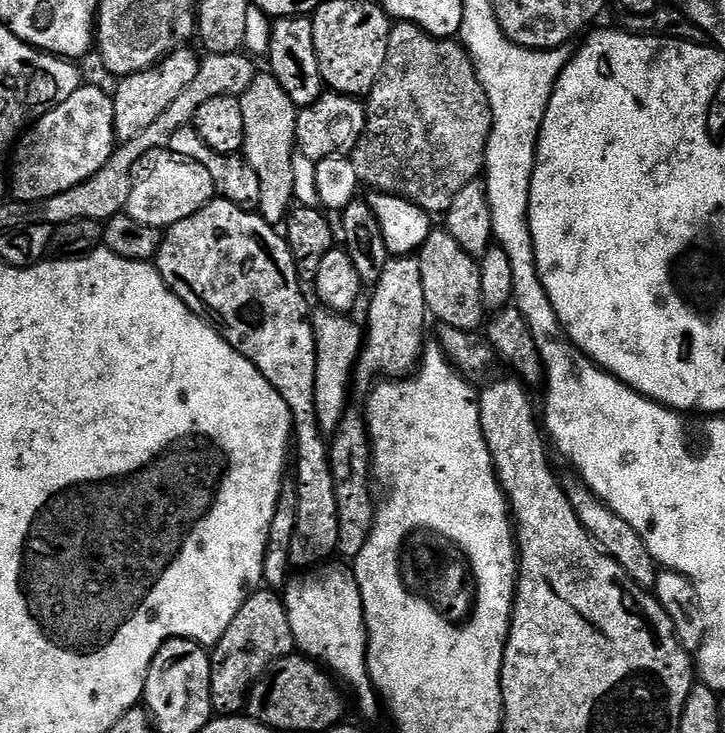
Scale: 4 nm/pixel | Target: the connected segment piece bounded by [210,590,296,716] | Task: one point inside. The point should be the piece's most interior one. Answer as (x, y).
(260, 635)

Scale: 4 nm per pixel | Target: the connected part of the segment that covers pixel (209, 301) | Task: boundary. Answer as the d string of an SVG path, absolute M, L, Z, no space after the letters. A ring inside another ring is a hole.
M214 198L202 210L182 218L164 232L160 253L154 267L166 286L200 319L208 321L236 352L241 352L282 394L292 412L294 424L294 485L298 496L297 526L290 546L291 567L311 570L331 561L338 552L338 498L334 490L334 474L330 444L322 431L316 407L318 383L318 332L308 321L308 304L304 301L302 281L287 239L255 211L239 208L223 198Z

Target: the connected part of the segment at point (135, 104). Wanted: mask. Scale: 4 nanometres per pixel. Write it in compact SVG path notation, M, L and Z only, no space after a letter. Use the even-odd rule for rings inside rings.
M177 46L152 68L123 77L117 83L120 85L112 96L117 141L138 138L138 134L147 130L161 114L166 114L167 108L178 98L178 94L182 94L182 90L186 90L186 86L190 86L190 82L198 78L201 57L195 56L190 49L188 46Z

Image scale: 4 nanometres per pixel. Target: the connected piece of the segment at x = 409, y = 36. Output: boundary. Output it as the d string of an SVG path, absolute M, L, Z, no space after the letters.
M396 22L388 39L386 62L366 97L368 121L350 159L361 185L372 192L400 196L429 214L446 214L464 187L484 171L484 155L492 133L492 111L486 90L463 44L431 36L417 24Z

